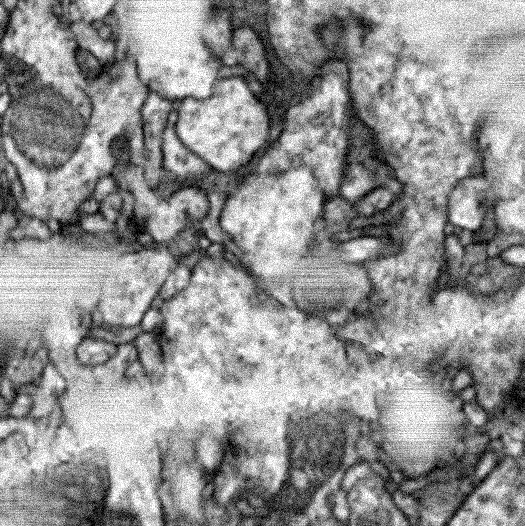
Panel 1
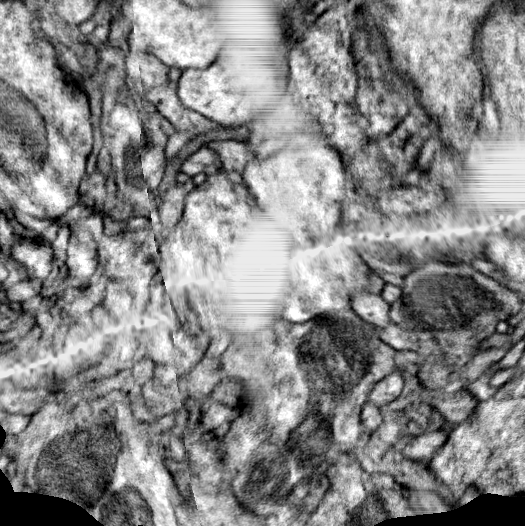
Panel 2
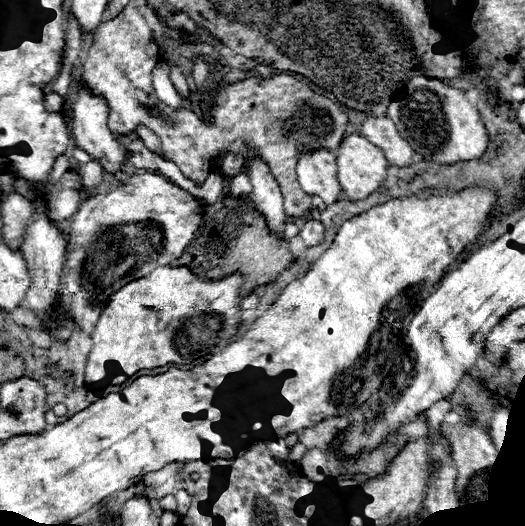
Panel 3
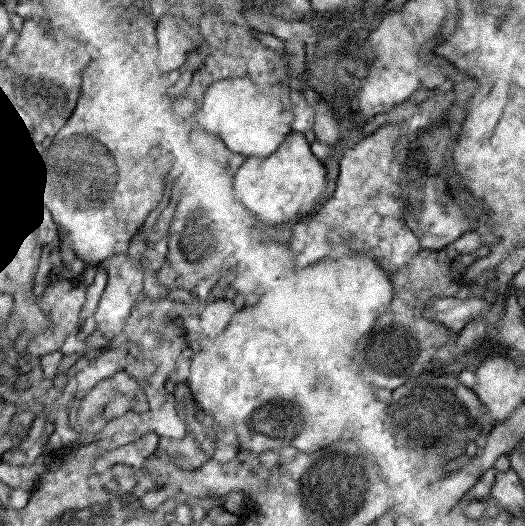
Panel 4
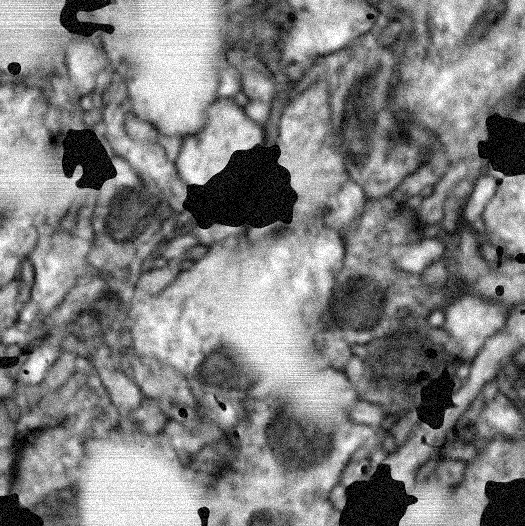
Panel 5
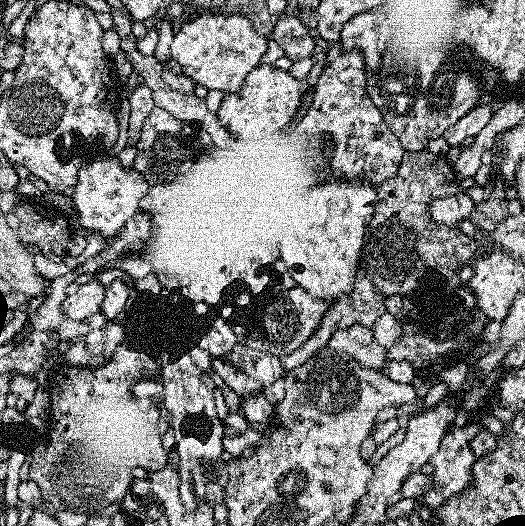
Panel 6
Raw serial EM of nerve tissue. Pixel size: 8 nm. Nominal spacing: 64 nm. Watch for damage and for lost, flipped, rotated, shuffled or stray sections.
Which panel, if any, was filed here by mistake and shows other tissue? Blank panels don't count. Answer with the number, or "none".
3

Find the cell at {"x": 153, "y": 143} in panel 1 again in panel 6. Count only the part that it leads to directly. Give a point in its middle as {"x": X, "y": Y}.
{"x": 179, "y": 84}

